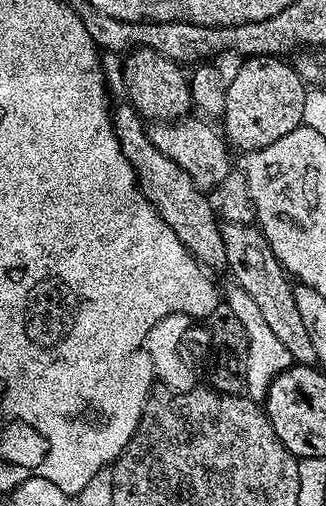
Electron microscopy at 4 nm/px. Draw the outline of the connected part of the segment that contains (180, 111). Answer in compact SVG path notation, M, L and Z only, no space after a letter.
M133 48L126 53L123 62L123 86L126 99L138 110L140 116L147 122L170 122L186 117L187 111L192 111L191 82L188 73L183 73L184 65L177 60L171 60L165 54L157 54L157 50L148 48Z

